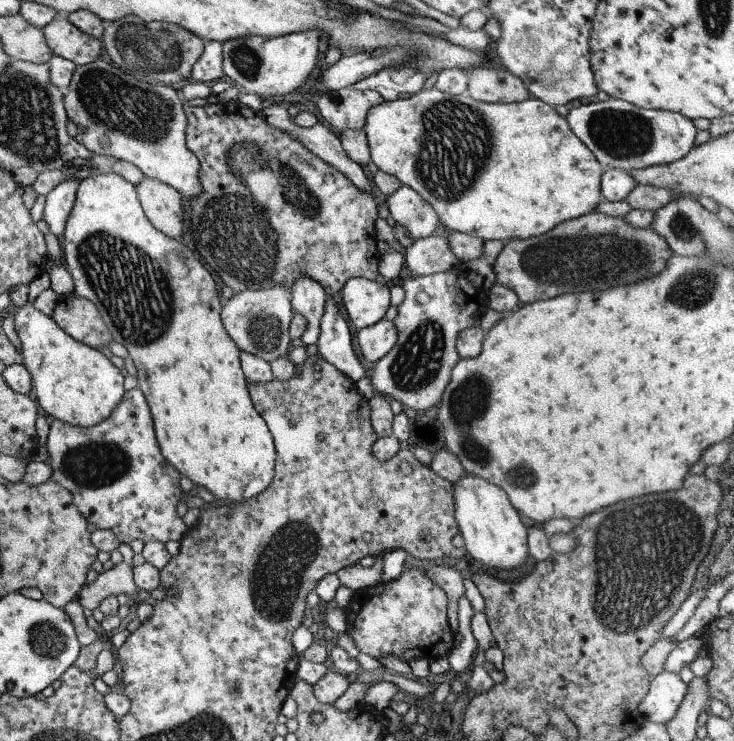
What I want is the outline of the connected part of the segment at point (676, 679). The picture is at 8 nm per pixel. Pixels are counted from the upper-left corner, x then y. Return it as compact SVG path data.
M661 671L650 679L647 694L639 702L637 710L643 720L665 724L677 712L685 692L686 684L679 674Z

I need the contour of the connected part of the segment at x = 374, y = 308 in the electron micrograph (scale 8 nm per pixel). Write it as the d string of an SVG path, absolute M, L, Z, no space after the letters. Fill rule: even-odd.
M353 277L341 287L343 308L357 330L383 319L389 308L389 290L383 281Z

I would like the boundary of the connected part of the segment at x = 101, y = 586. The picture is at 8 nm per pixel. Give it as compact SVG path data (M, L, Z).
M121 561L107 571L98 574L91 584L84 583L77 600L82 608L95 610L107 596L125 594L130 602L135 601L137 588L132 579L132 567Z

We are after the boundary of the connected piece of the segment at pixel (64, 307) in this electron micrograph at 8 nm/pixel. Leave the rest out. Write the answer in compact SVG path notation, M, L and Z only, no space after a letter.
M74 293L58 299L51 317L63 332L91 348L107 346L112 341L97 307Z

